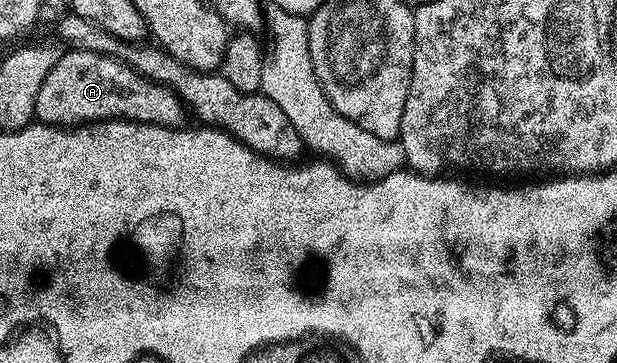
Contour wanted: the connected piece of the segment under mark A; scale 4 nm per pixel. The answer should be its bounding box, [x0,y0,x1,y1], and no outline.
[34,57,184,127]

